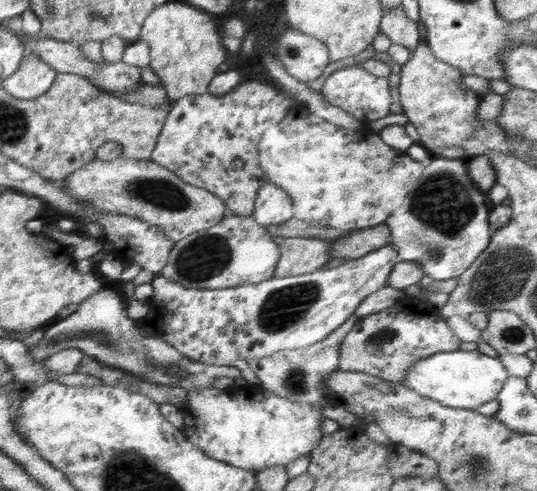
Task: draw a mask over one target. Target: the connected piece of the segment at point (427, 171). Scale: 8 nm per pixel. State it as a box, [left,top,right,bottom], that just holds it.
[385,143,491,279]

